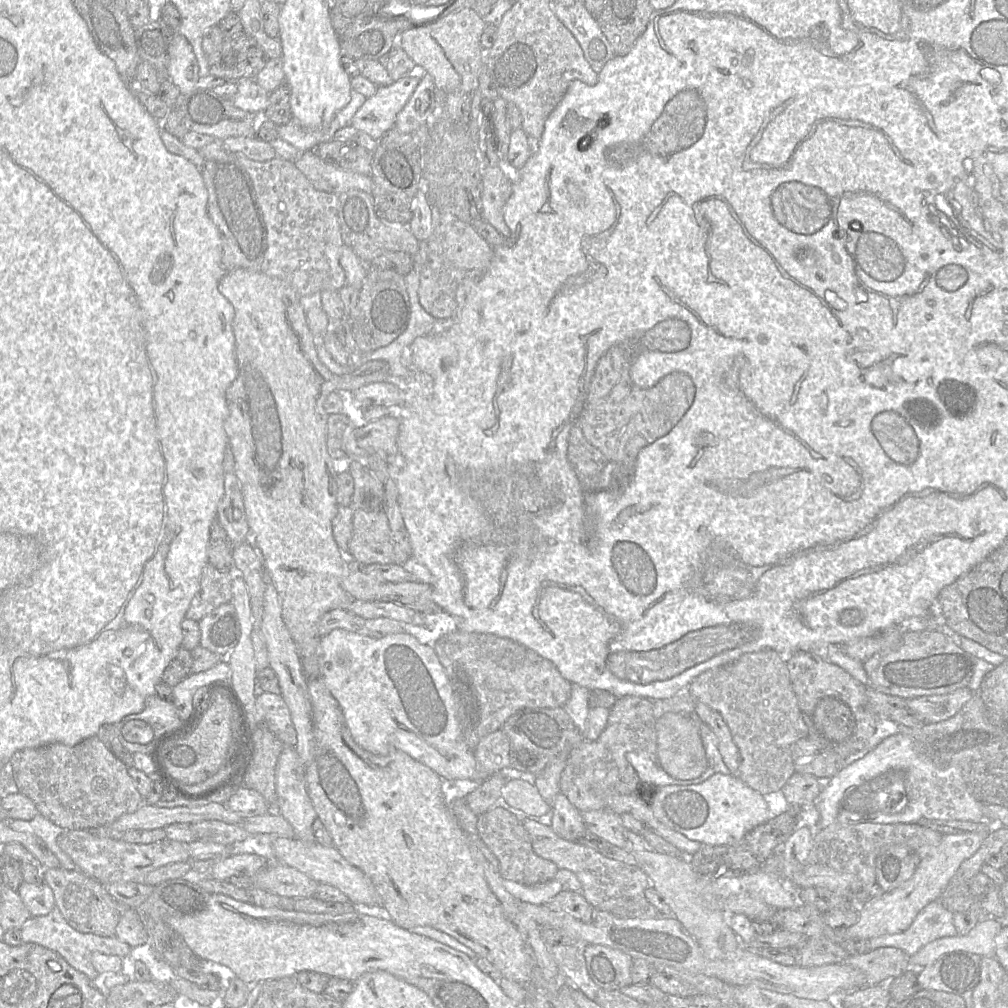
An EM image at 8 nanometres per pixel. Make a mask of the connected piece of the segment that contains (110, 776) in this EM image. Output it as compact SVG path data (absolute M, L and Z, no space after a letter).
M97 736L74 746L56 742L24 748L9 762L19 793L30 798L41 815L65 830L109 825L144 803L126 765Z

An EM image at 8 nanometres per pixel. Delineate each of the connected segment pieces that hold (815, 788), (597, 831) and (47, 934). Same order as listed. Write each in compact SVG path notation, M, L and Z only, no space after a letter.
M794 773L781 792L791 807L809 806L820 793L819 779L810 774Z
M606 807L581 813L587 832L620 848L625 847L627 839L624 836L624 827L620 815Z
M56 905L47 915L31 917L21 928L20 932L23 943L35 943L58 953L74 969L85 974L93 982L99 982L101 978L91 961L91 956L94 952L124 958L129 955L132 949L128 944L115 936L101 937L75 930L67 923Z

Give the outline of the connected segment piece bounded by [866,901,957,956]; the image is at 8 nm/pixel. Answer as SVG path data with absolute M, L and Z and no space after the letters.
M933 901L917 914L906 931L867 939L866 953L880 947L894 947L912 956L930 942L956 935L953 913L948 911L940 901Z

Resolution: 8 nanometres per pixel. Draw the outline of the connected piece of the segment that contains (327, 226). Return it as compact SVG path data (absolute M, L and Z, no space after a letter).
M218 140L198 152L205 160L234 156L249 174L254 192L262 203L268 234L261 272L282 280L301 298L316 298L323 290L339 291L346 284L339 261L344 243L336 194L315 189L290 160L277 157L265 162L251 160L241 152L226 151Z

